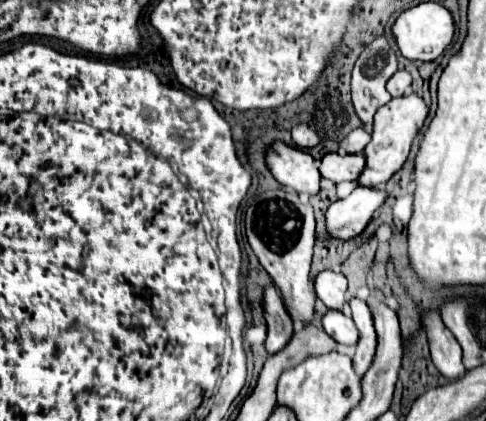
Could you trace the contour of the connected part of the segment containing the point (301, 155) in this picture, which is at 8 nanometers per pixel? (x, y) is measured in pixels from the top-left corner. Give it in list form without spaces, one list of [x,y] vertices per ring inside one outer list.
[[[274,142],[266,154],[266,164],[282,186],[310,196],[320,192],[322,176],[318,172],[316,160],[308,152],[286,146],[284,142]]]

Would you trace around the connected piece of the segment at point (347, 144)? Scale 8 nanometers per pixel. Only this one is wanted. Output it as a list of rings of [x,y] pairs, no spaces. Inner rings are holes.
[[[356,128],[340,142],[340,148],[344,148],[348,154],[362,154],[368,142],[370,142],[370,134],[364,128]]]

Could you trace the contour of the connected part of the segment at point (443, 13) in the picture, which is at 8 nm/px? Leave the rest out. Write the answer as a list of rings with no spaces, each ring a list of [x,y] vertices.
[[[422,2],[418,6],[402,12],[398,16],[398,20],[394,22],[392,32],[394,32],[394,38],[396,38],[398,48],[404,58],[428,62],[428,60],[436,60],[452,42],[454,20],[452,20],[452,14],[438,2]]]

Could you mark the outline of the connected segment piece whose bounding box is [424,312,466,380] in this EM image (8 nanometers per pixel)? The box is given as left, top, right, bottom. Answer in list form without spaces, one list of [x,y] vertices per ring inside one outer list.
[[[428,312],[424,316],[424,324],[428,330],[432,362],[438,372],[448,380],[462,378],[466,374],[466,368],[462,364],[462,348],[452,336],[452,332],[448,332],[448,328],[444,326],[440,314]]]

